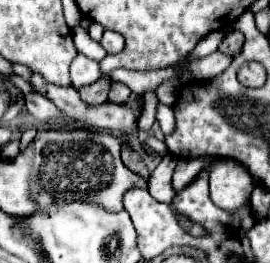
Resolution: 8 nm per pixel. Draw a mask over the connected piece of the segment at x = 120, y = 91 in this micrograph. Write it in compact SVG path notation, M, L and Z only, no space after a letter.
M114 83L112 89L110 89L110 101L126 103L131 93L131 90L127 86L122 85L122 83Z

